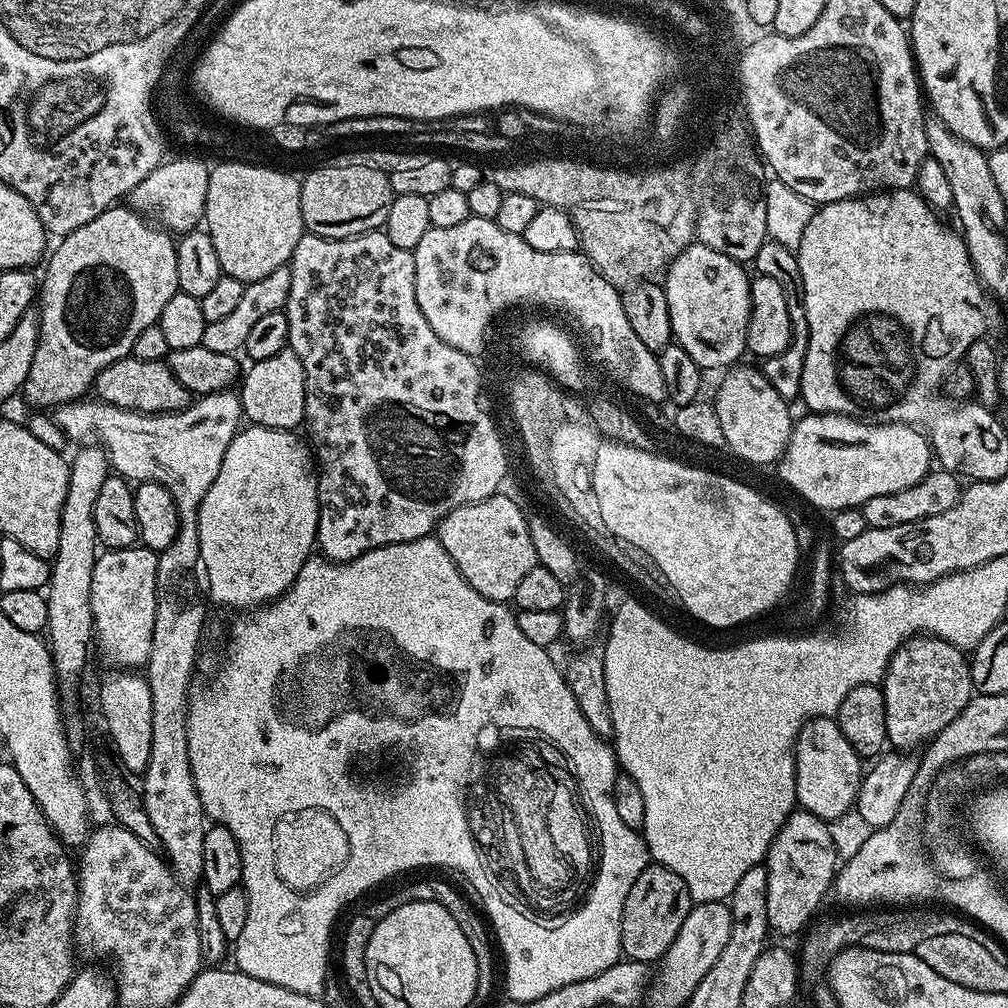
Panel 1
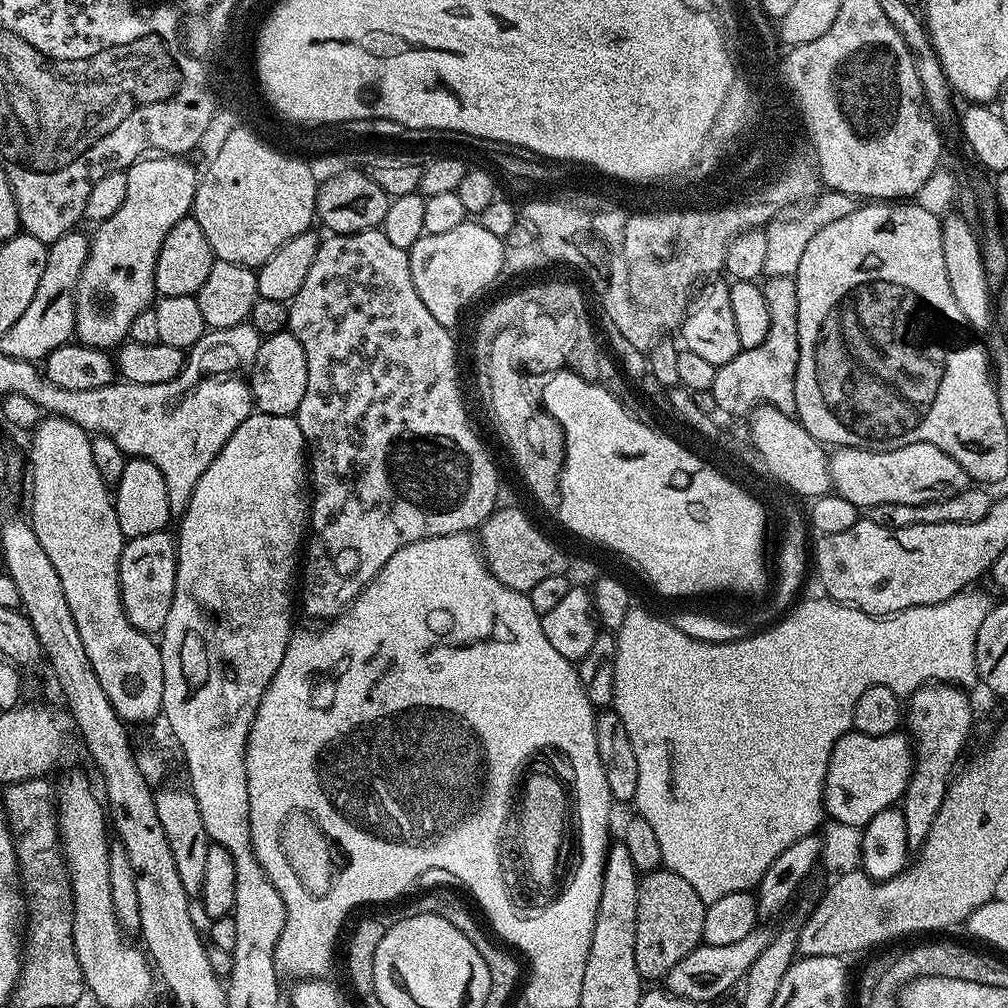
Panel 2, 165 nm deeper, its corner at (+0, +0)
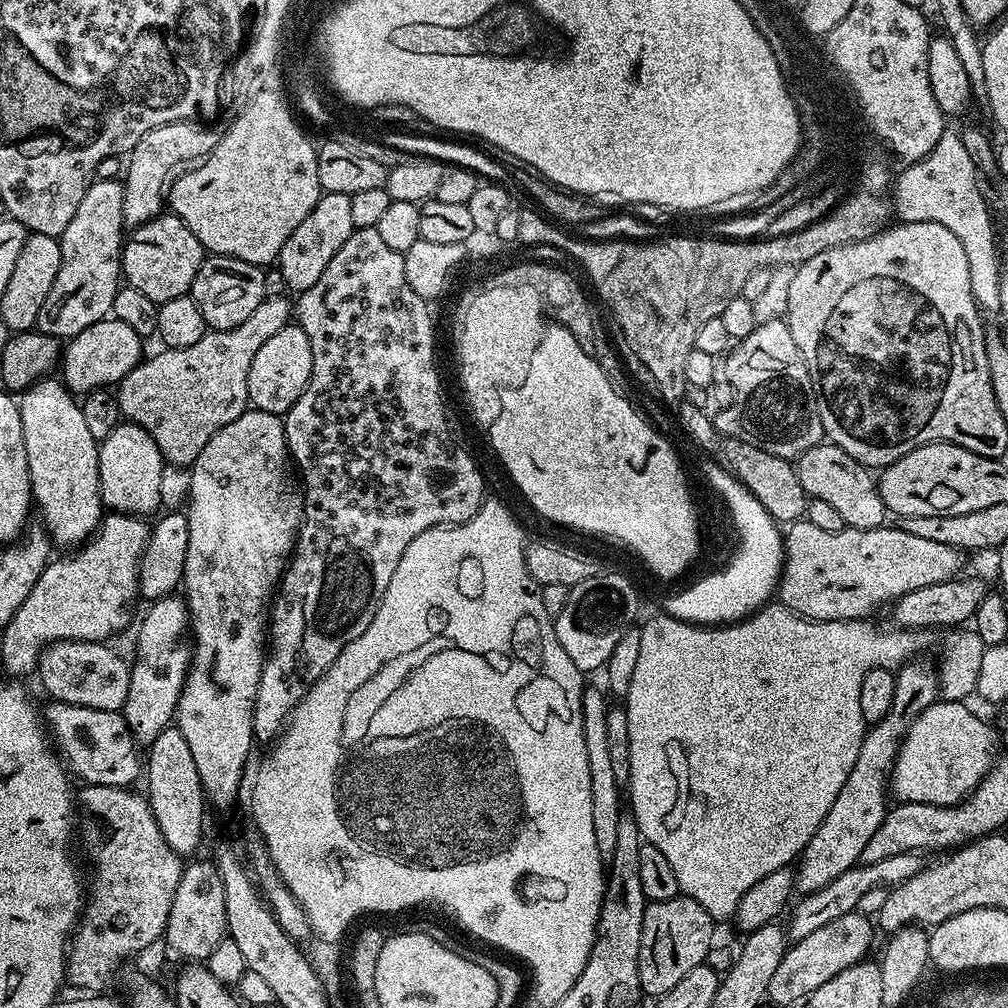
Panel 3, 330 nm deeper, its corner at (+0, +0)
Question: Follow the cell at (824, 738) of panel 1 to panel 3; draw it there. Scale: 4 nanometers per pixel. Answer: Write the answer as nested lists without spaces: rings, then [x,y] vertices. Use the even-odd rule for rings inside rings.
[[[937,699],[918,714],[900,741],[890,771],[890,792],[906,804],[950,806],[965,800],[992,769],[998,755],[997,733],[959,700]]]

